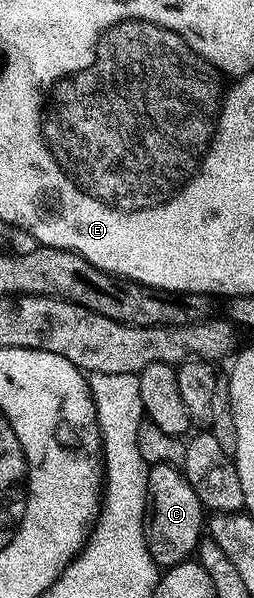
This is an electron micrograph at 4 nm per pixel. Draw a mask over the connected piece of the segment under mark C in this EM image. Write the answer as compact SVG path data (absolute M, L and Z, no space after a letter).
M171 464L152 465L147 490L149 494L145 513L145 541L158 569L168 570L196 553L197 545L203 539L207 512L180 467Z

